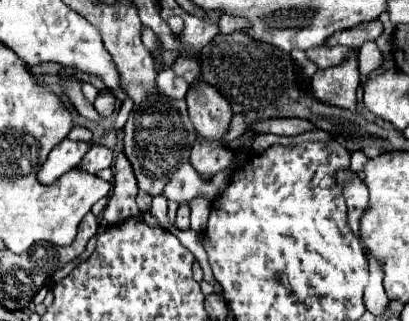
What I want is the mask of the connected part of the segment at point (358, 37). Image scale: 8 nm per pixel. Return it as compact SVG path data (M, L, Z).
M376 19L368 25L356 25L352 29L346 29L344 33L336 33L334 37L328 39L328 47L334 45L346 45L346 47L362 47L366 41L376 41L376 37L382 33L382 23Z

